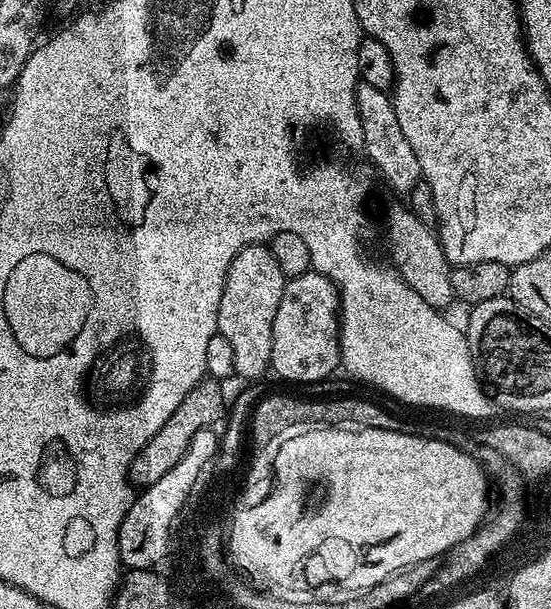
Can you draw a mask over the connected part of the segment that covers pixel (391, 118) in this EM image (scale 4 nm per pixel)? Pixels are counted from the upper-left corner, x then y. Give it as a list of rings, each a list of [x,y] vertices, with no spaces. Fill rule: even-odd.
[[[358,84],[355,103],[359,111],[359,123],[363,127],[363,148],[371,164],[377,168],[379,176],[393,193],[408,195],[417,183],[422,181],[419,158],[415,156],[415,147],[407,143],[403,130],[399,128],[399,119],[395,119],[393,98],[388,92],[370,85]]]

